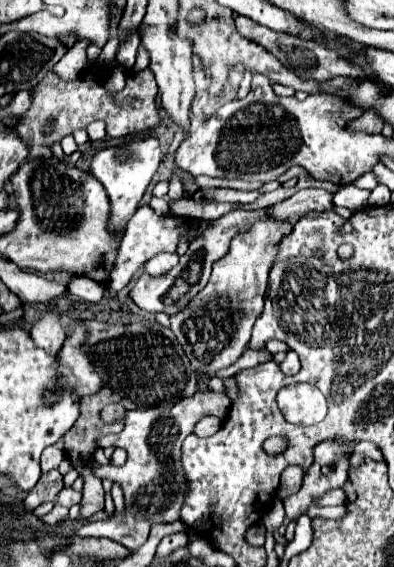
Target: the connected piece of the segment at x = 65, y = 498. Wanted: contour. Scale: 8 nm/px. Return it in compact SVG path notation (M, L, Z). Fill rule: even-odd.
M63 488L63 490L61 490L61 494L59 494L59 498L57 498L57 504L71 508L73 504L79 504L79 500L81 500L81 492L79 492L79 490Z

